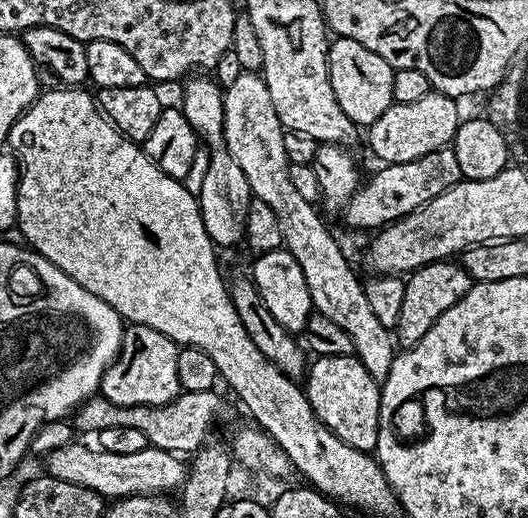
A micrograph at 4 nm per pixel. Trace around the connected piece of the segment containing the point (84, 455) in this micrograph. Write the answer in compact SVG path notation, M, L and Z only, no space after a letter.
M73 441L61 448L54 449L43 460L47 478L57 479L58 481L66 481L70 485L82 485L86 489L90 489L94 493L103 495L105 500L119 501L128 499L132 495L154 495L157 497L167 496L168 491L175 492L177 489L183 488L186 478L186 463L184 463L179 454L171 451L163 451L157 447L149 445L146 449L138 449L138 453L106 453L97 449L95 446L87 447L84 443Z

